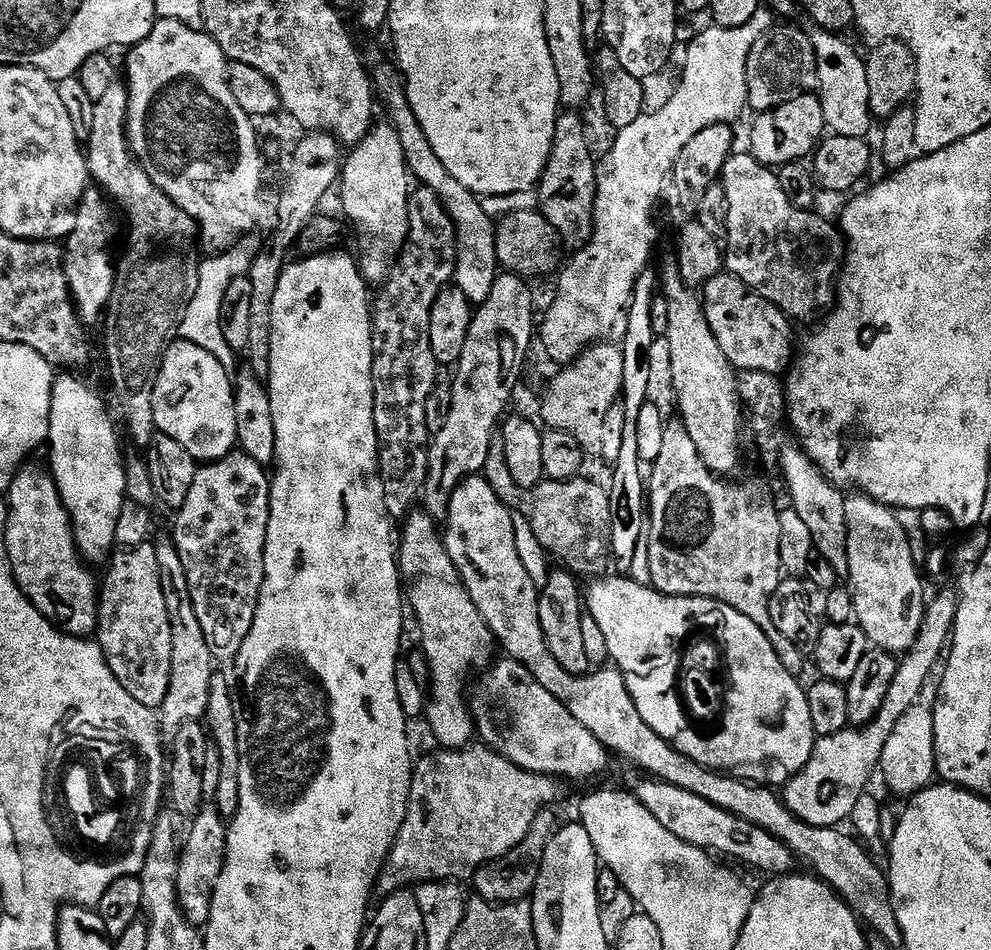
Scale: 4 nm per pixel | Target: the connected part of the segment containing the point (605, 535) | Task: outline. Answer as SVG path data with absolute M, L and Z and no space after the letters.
M500 434L490 438L490 454L486 454L482 475L508 509L524 515L523 523L534 532L549 557L557 556L567 571L580 578L600 578L605 575L604 563L610 560L610 498L603 483L595 484L583 478L545 479L533 488L519 488L514 478L510 478L504 453L504 437Z

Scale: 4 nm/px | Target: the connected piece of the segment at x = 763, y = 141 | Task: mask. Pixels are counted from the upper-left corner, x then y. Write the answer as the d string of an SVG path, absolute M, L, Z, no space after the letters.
M819 95L799 96L770 112L759 113L752 124L752 157L760 164L767 164L773 170L779 170L786 164L800 162L815 153L826 132L824 111Z

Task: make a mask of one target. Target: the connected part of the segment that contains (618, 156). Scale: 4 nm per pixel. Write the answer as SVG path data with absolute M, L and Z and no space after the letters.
M761 8L756 11L753 18L750 18L750 22L746 26L734 27L734 28L718 28L715 26L708 26L704 32L700 33L690 44L688 52L686 54L686 60L684 62L684 70L682 72L682 78L680 84L677 86L674 94L669 98L667 104L662 105L656 112L645 112L630 122L629 126L619 129L616 134L616 138L609 148L608 152L597 161L595 182L596 182L596 197L594 198L594 210L592 211L592 236L589 237L587 244L583 248L579 249L575 253L576 256L568 265L563 265L562 271L559 273L560 285L556 288L556 301L548 308L548 313L544 316L544 325L539 325L538 328L538 344L544 347L544 352L553 360L556 364L568 364L571 360L576 360L588 347L591 346L595 340L600 340L616 323L621 323L622 317L625 315L626 309L630 301L632 301L632 291L634 286L638 282L641 272L645 271L649 267L648 259L652 256L652 243L656 240L656 228L652 225L652 207L656 204L656 199L660 195L666 192L666 186L660 183L660 180L669 181L673 170L673 164L678 160L678 156L682 154L682 150L686 148L687 143L691 141L695 135L702 133L709 126L716 124L731 124L735 125L737 119L747 111L748 105L748 87L746 86L746 66L749 62L750 50L753 49L754 43L758 42L760 37L765 33L772 30L774 26L773 13L766 8Z

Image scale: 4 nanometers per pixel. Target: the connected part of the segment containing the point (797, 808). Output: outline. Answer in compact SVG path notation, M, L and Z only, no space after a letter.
M948 596L941 600L927 601L918 638L912 649L903 653L902 659L897 663L894 682L886 693L886 702L882 702L882 710L878 710L869 724L849 726L838 734L817 739L810 754L810 762L806 762L806 766L791 777L792 781L782 791L784 805L802 822L810 826L835 828L851 817L858 800L869 791L868 779L871 778L872 771L877 771L883 747L898 725L898 720L911 707L921 703L924 683L931 678L936 663L938 668L949 647L952 627L956 624L956 605L957 601Z

